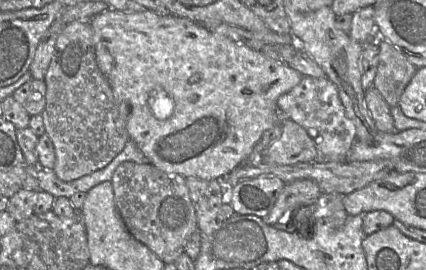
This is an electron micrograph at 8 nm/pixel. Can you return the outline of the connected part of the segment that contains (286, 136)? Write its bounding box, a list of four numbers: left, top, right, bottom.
[263,119,320,165]

